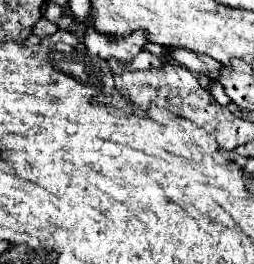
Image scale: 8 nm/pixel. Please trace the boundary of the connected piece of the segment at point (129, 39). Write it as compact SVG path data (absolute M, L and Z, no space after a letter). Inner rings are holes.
M85 31L85 47L89 55L97 55L101 59L115 57L119 61L133 59L143 45L147 43L143 31L133 31L129 35L117 37L117 35L97 35L97 31Z

